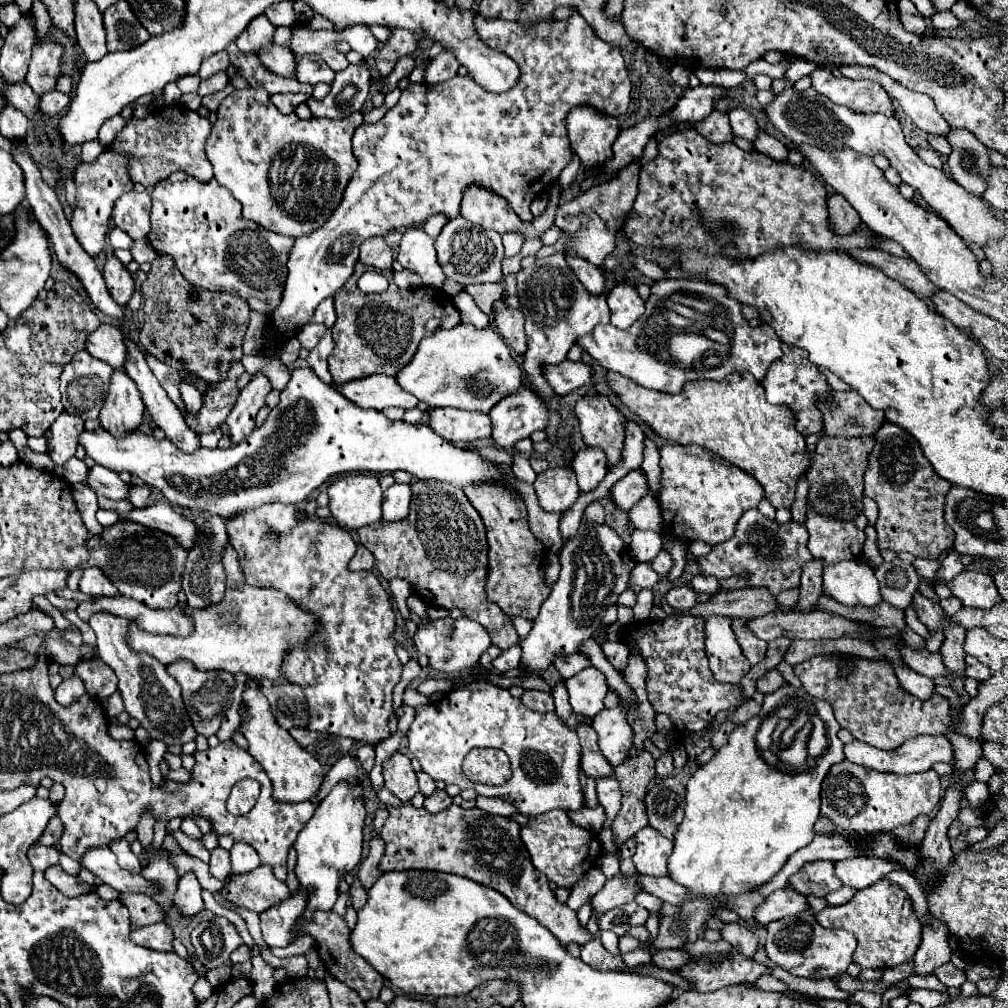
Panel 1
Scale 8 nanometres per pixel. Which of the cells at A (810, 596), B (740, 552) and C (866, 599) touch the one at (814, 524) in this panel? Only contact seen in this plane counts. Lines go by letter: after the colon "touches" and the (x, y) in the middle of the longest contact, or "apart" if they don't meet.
A: touches (821, 558)
B: touches (807, 541)
C: touches (843, 560)

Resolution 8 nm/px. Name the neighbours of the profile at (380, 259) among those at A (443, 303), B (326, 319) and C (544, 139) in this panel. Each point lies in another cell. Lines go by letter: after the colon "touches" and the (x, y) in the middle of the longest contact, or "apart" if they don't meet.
A: touches (364, 264)
B: apart
C: touches (363, 242)

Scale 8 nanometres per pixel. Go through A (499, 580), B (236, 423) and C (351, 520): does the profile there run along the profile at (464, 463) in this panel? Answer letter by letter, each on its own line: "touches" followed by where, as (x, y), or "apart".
A: touches (486, 481)
B: touches (245, 438)
C: touches (359, 471)

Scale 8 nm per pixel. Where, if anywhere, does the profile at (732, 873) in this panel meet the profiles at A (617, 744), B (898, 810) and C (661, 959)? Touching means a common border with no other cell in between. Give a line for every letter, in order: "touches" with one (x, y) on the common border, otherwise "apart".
A: apart
B: touches (822, 783)
C: touches (666, 948)

